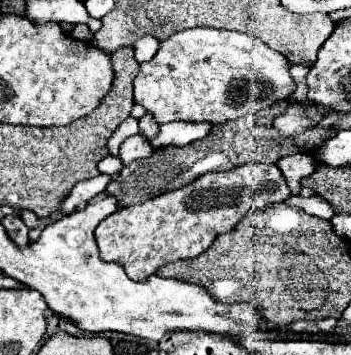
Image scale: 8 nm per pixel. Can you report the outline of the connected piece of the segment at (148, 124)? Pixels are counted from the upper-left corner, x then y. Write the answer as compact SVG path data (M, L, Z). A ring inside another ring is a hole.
M143 115L143 117L139 119L139 133L141 133L149 143L157 137L157 133L159 133L159 125L153 121L151 115Z

